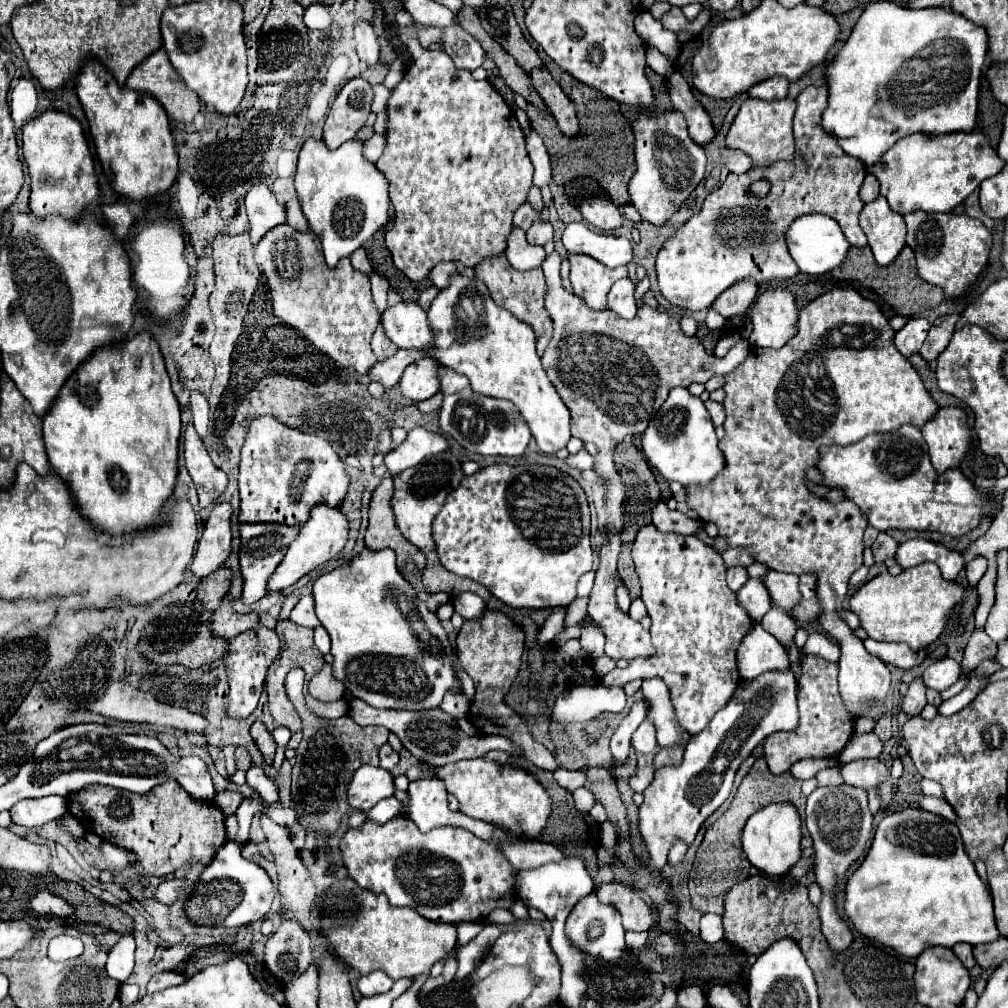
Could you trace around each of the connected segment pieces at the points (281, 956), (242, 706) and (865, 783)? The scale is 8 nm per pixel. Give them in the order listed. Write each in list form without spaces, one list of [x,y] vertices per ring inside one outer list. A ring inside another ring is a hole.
[[[285,919],[267,939],[265,965],[283,983],[301,975],[311,965],[311,937],[295,921]]]
[[[257,625],[249,629],[247,633],[237,635],[235,639],[229,639],[227,651],[225,651],[225,669],[227,669],[227,679],[229,679],[229,693],[227,693],[227,715],[233,719],[247,719],[255,709],[259,695],[263,691],[265,675],[269,665],[277,659],[281,651],[281,639],[273,629],[267,629],[265,625]]]
[[[837,759],[837,767],[843,771],[843,781],[847,785],[855,785],[865,791],[879,787],[885,779],[889,779],[889,769],[879,759],[857,759],[849,763]]]

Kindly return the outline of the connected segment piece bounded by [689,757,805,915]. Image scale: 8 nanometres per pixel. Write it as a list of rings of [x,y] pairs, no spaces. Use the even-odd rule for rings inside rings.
[[[759,757],[751,767],[751,771],[745,775],[745,779],[741,781],[729,809],[705,831],[705,839],[697,849],[697,857],[693,861],[691,877],[689,877],[693,909],[697,909],[699,913],[717,913],[717,915],[723,913],[723,897],[727,895],[727,891],[739,881],[745,881],[749,877],[751,863],[747,861],[741,849],[741,831],[745,821],[761,807],[771,803],[785,803],[785,801],[795,805],[797,811],[801,813],[801,819],[805,819],[805,795],[801,793],[801,781],[795,779],[791,773],[773,775],[765,759]]]

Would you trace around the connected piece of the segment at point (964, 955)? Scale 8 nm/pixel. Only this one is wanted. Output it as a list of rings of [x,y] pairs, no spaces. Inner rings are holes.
[[[957,943],[957,945],[953,947],[953,953],[963,961],[963,965],[965,965],[967,969],[971,969],[971,967],[975,965],[973,947],[971,947],[971,945],[967,945],[967,943]]]

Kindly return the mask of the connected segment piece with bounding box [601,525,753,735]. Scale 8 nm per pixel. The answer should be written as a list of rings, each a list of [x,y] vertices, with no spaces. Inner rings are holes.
[[[647,525],[633,543],[633,561],[643,589],[641,599],[651,617],[649,631],[657,655],[637,657],[629,667],[613,669],[601,679],[601,685],[623,687],[637,677],[661,677],[671,691],[679,725],[697,735],[733,699],[743,681],[737,673],[735,655],[753,623],[725,583],[721,555],[701,539],[659,533]]]

